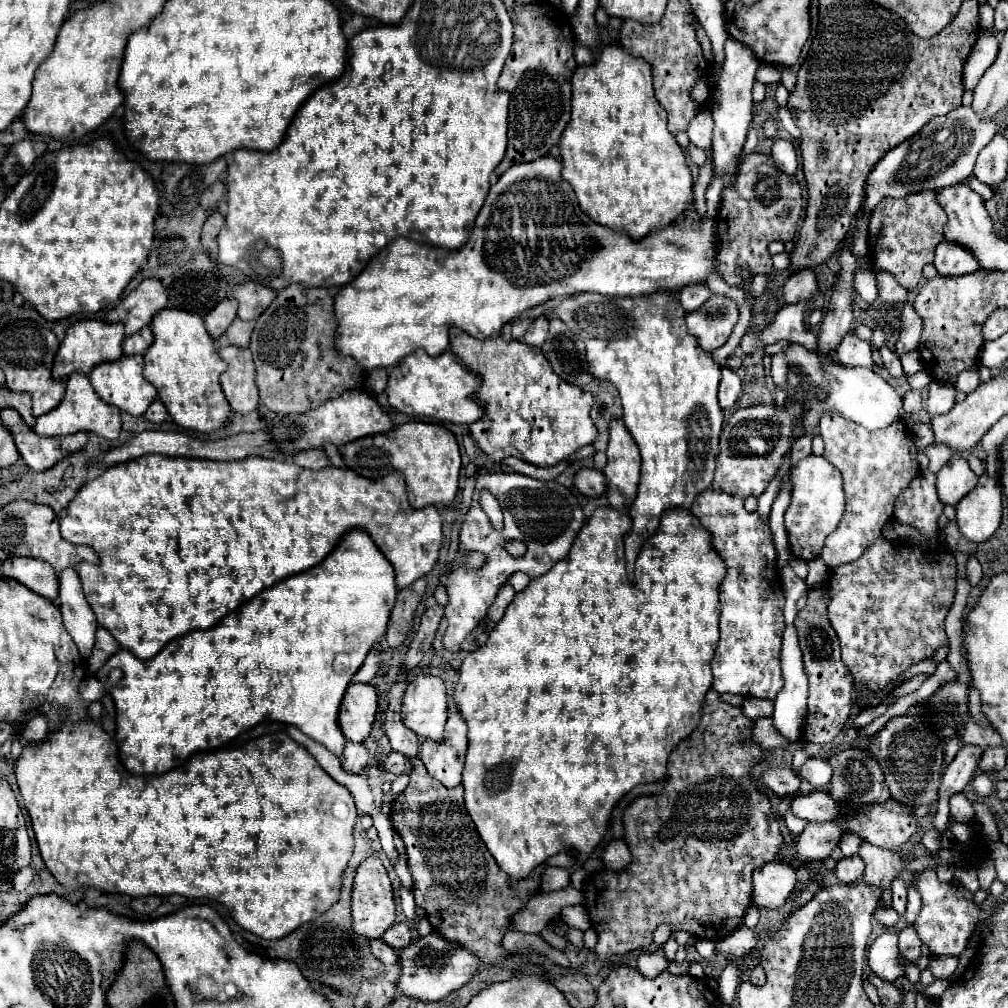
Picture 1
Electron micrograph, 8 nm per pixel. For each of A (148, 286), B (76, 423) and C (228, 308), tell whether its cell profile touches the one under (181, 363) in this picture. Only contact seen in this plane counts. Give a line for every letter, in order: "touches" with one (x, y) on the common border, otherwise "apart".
A: touches (156, 314)
B: apart
C: touches (207, 330)

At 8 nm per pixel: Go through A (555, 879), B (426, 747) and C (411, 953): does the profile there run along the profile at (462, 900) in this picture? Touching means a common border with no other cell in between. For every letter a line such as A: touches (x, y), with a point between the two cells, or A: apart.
A: touches (541, 878)
B: touches (433, 776)
C: touches (473, 952)

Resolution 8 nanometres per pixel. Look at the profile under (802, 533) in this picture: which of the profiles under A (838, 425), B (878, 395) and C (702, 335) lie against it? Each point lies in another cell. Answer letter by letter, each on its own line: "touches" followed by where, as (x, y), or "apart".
A: touches (844, 499)
B: touches (800, 460)
C: apart

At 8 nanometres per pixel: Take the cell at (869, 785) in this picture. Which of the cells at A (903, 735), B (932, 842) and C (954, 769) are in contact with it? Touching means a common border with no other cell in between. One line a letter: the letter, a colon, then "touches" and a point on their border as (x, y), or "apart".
A: touches (882, 770)
B: apart
C: apart

